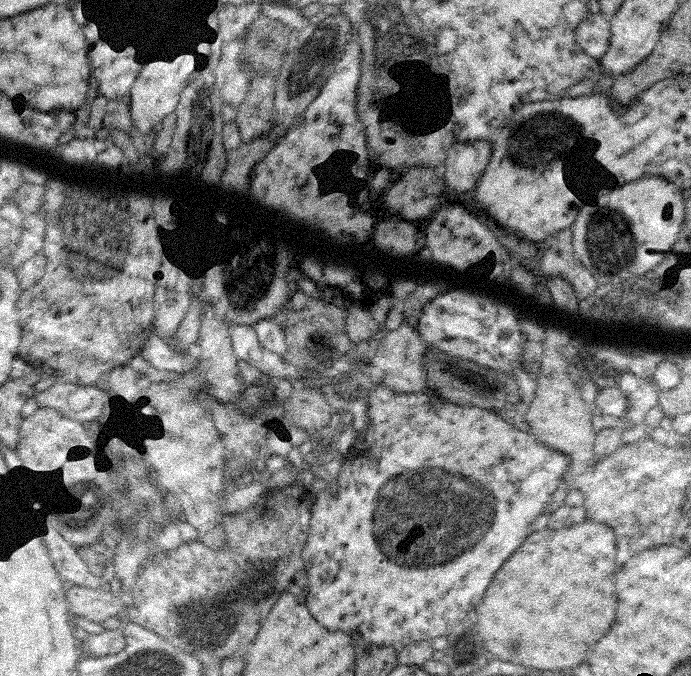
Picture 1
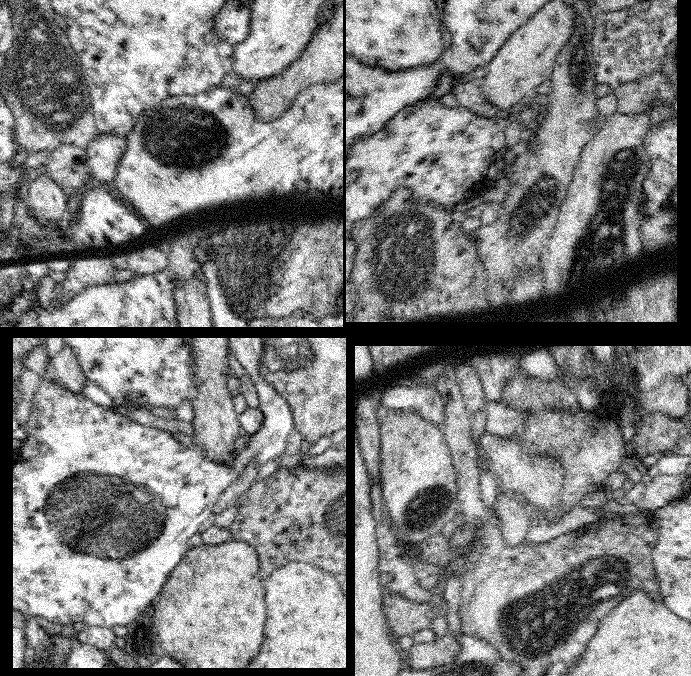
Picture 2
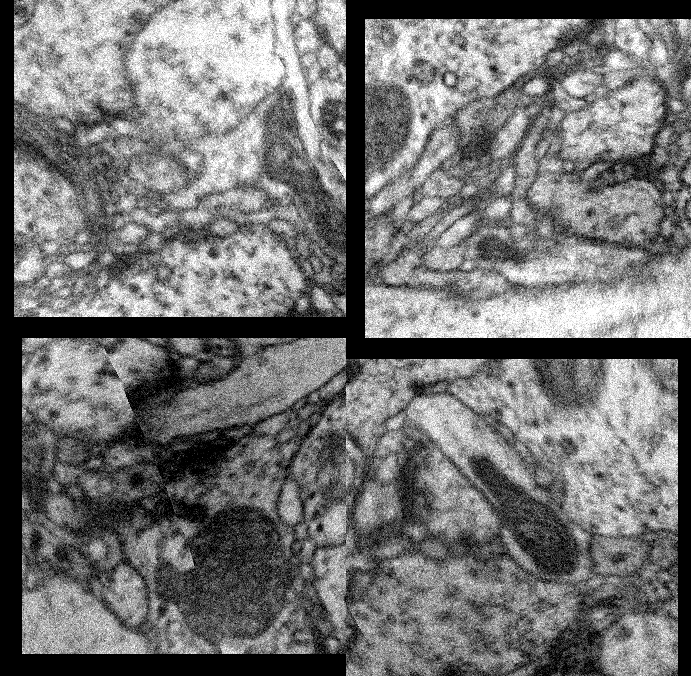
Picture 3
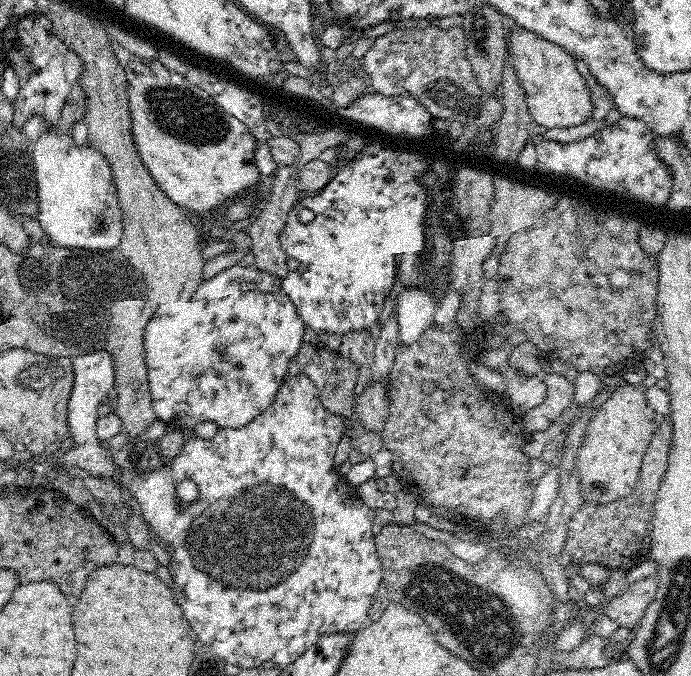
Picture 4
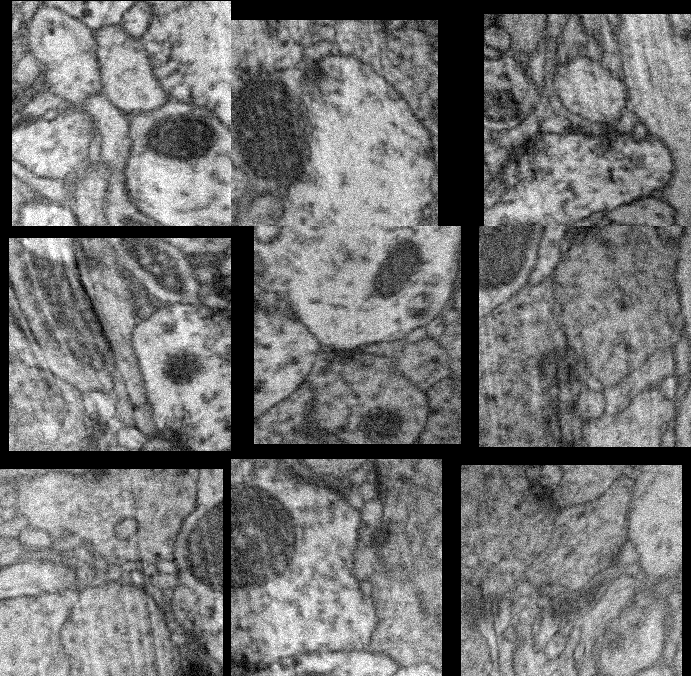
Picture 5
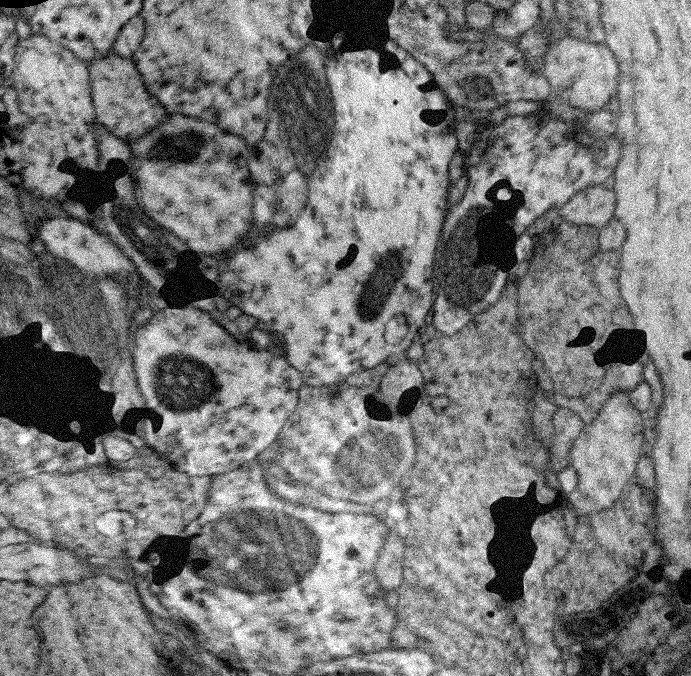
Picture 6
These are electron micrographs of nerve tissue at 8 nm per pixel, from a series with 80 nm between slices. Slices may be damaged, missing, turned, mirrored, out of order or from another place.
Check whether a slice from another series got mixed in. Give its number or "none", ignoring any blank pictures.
3

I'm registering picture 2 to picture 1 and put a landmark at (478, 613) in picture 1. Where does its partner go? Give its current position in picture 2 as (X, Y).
(155, 605)

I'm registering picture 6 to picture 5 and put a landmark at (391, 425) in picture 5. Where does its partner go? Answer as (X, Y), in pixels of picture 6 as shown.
(376, 460)

